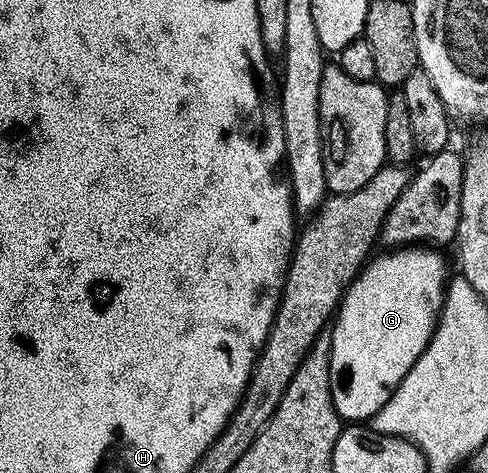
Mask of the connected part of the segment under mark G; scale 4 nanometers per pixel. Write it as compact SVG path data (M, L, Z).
M403 246L398 250L387 250L384 256L376 255L368 259L362 265L361 271L347 291L343 293L343 301L339 304L339 311L334 317L333 323L329 328L331 338L331 393L333 394L333 406L337 410L339 419L344 422L367 422L372 416L377 415L389 402L389 398L394 394L396 386L405 378L405 374L417 362L417 358L427 349L427 344L431 341L431 335L435 332L435 326L439 322L439 314L443 310L443 294L447 290L449 283L449 271L447 264L443 261L442 251L436 250L431 246Z

